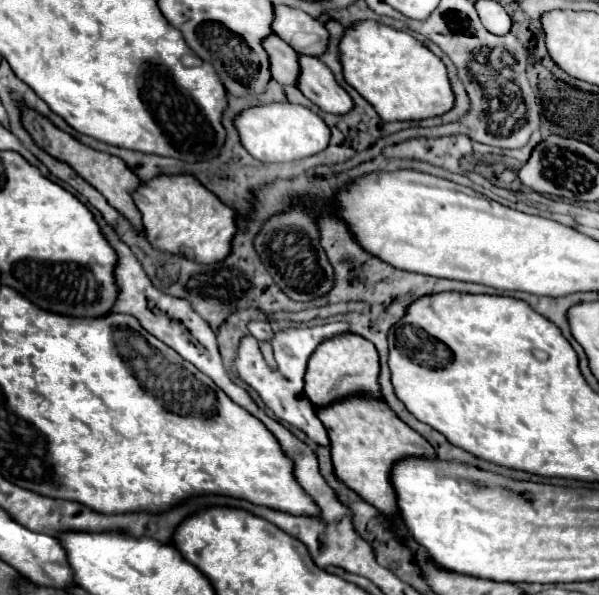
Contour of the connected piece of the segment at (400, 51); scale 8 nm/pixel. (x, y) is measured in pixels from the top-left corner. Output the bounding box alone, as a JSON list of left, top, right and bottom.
[342,21,454,121]

